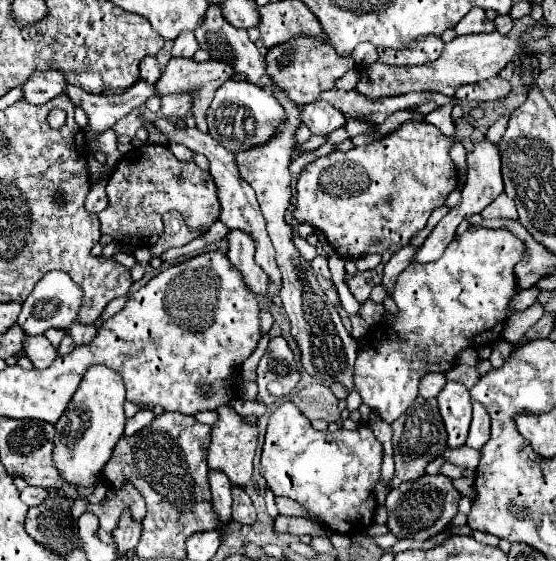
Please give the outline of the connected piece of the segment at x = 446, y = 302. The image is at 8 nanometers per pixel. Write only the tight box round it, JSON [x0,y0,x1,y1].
[354,226,524,424]

